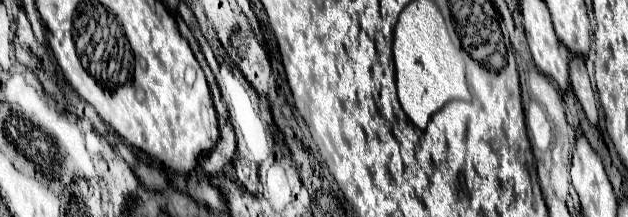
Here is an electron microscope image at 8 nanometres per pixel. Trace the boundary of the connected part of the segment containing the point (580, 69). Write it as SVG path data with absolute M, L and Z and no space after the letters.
M579 55L571 57L569 69L571 69L571 87L573 87L573 93L575 93L577 101L581 103L581 107L583 107L589 123L597 125L599 111L597 111L597 101L593 97L593 89L591 89L591 83L589 83L589 75L587 75L587 69L585 69L585 59L579 57Z

